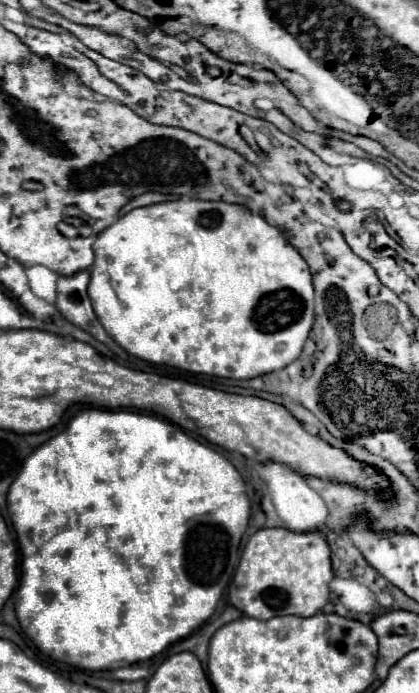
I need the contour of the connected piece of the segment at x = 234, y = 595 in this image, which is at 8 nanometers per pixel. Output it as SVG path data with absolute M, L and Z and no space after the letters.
M283 527L259 529L253 533L241 555L237 573L229 587L229 601L247 617L267 621L277 615L311 617L329 599L331 559L323 533L291 533Z

